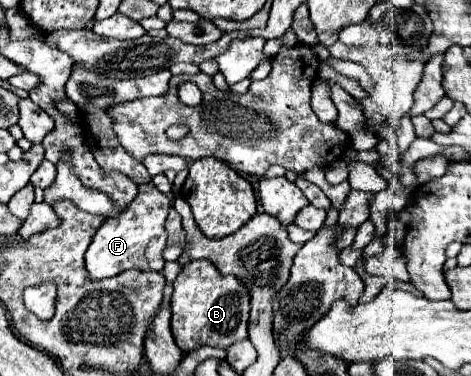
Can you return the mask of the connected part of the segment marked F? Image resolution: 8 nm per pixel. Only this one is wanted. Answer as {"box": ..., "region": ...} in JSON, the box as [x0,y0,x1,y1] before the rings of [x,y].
{"box":[45,150,171,280],"region":[[[71,150],[63,152],[63,156],[59,158],[57,166],[57,178],[55,182],[45,190],[45,198],[47,204],[55,204],[61,200],[69,200],[73,202],[79,210],[89,212],[89,214],[101,214],[105,216],[105,220],[101,222],[101,226],[97,228],[97,232],[93,234],[93,240],[87,248],[87,270],[91,274],[91,278],[101,280],[101,278],[111,278],[123,270],[135,268],[135,270],[161,270],[165,260],[161,256],[165,242],[167,242],[167,230],[165,230],[165,220],[167,214],[171,210],[171,200],[169,196],[161,194],[153,182],[141,184],[139,186],[139,194],[135,196],[135,200],[125,206],[123,210],[119,210],[119,206],[101,190],[93,190],[87,188],[75,174],[73,174],[73,164],[71,164]]]}

